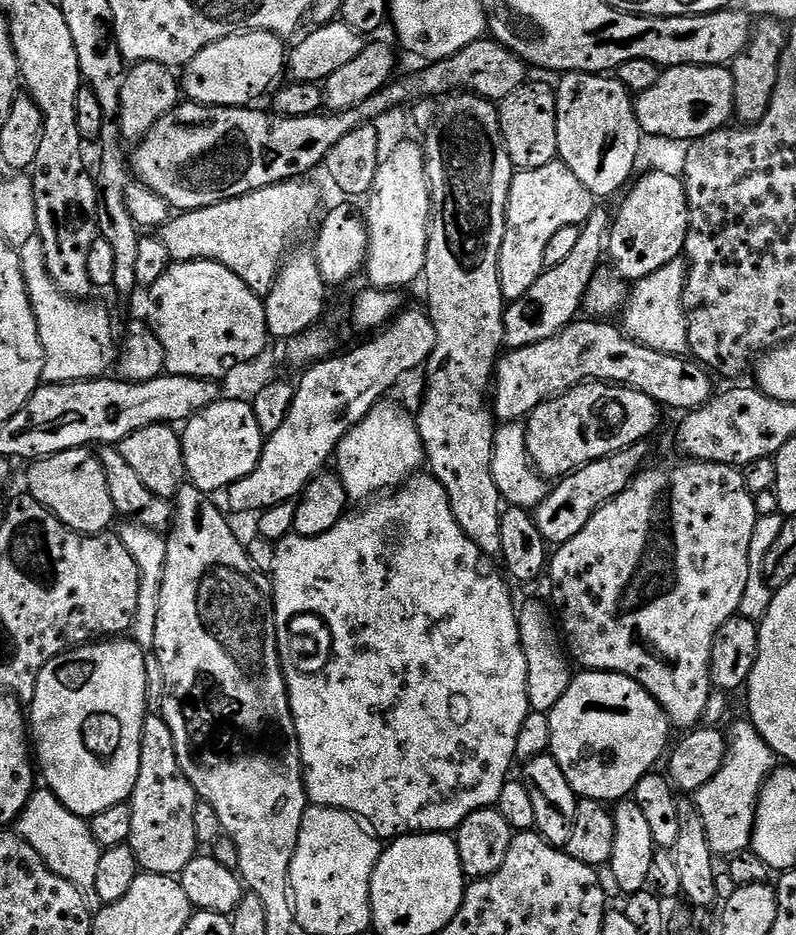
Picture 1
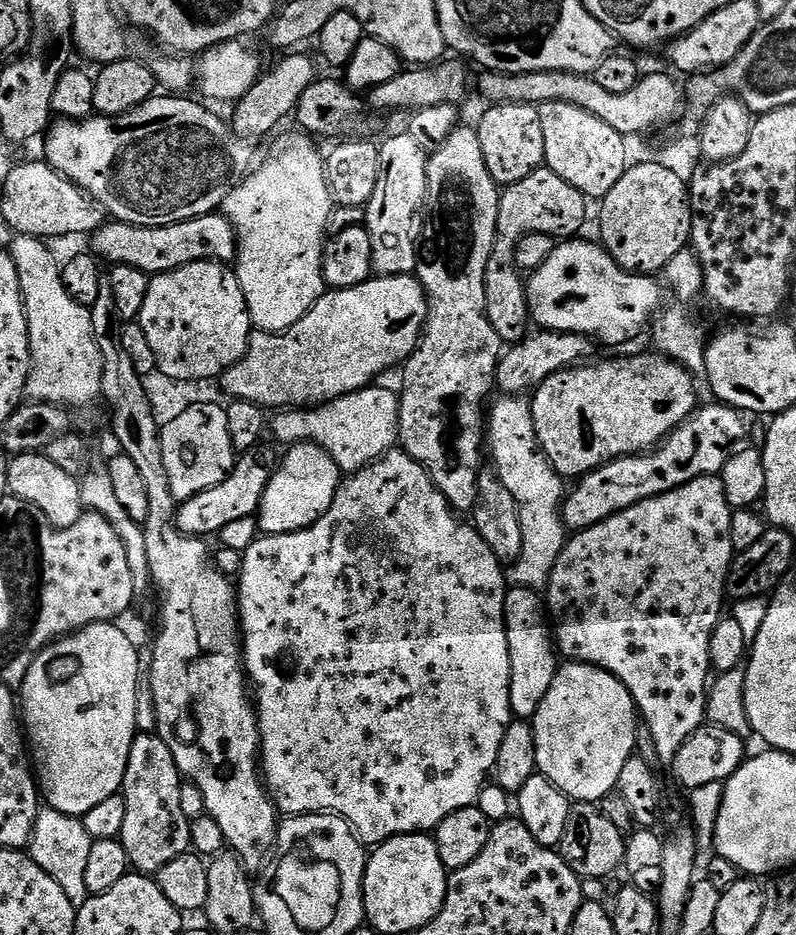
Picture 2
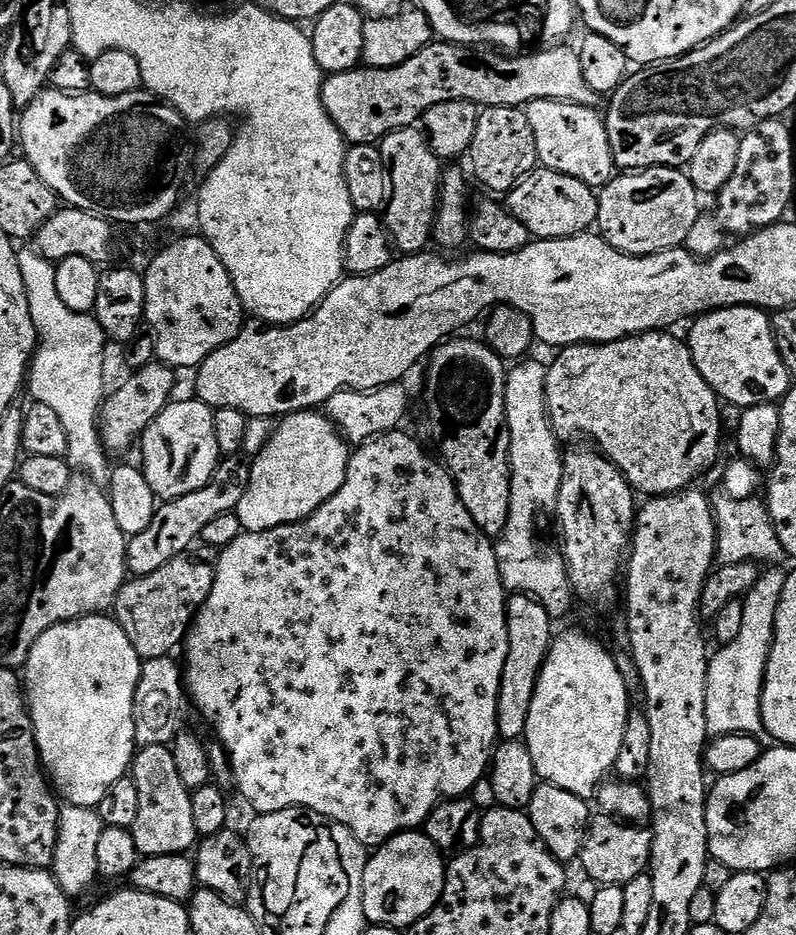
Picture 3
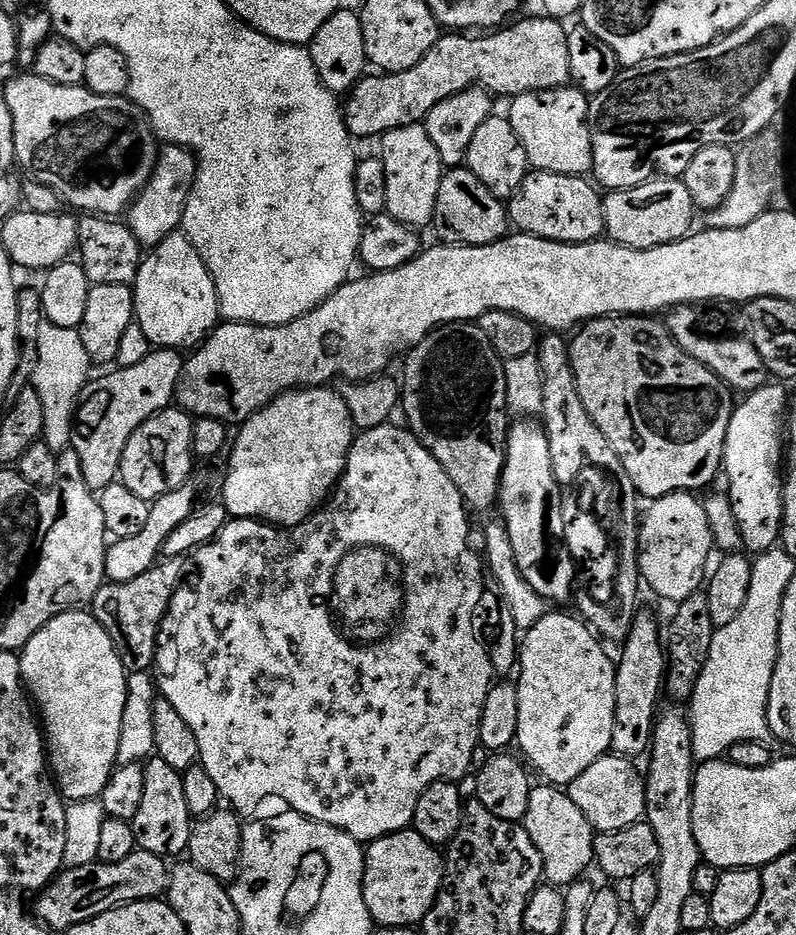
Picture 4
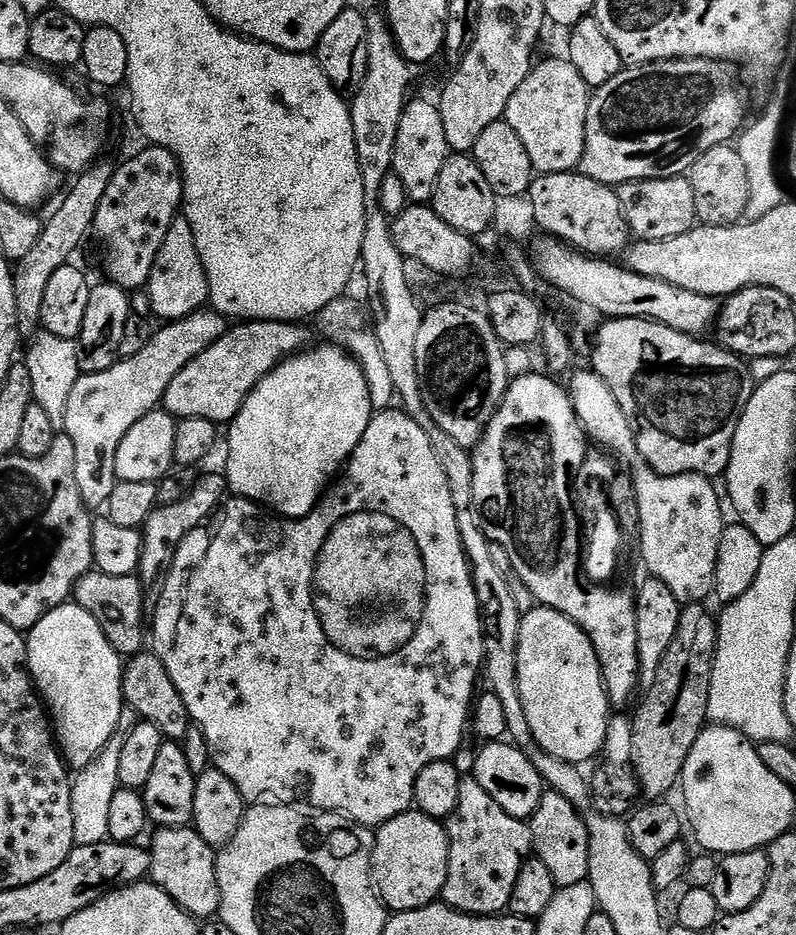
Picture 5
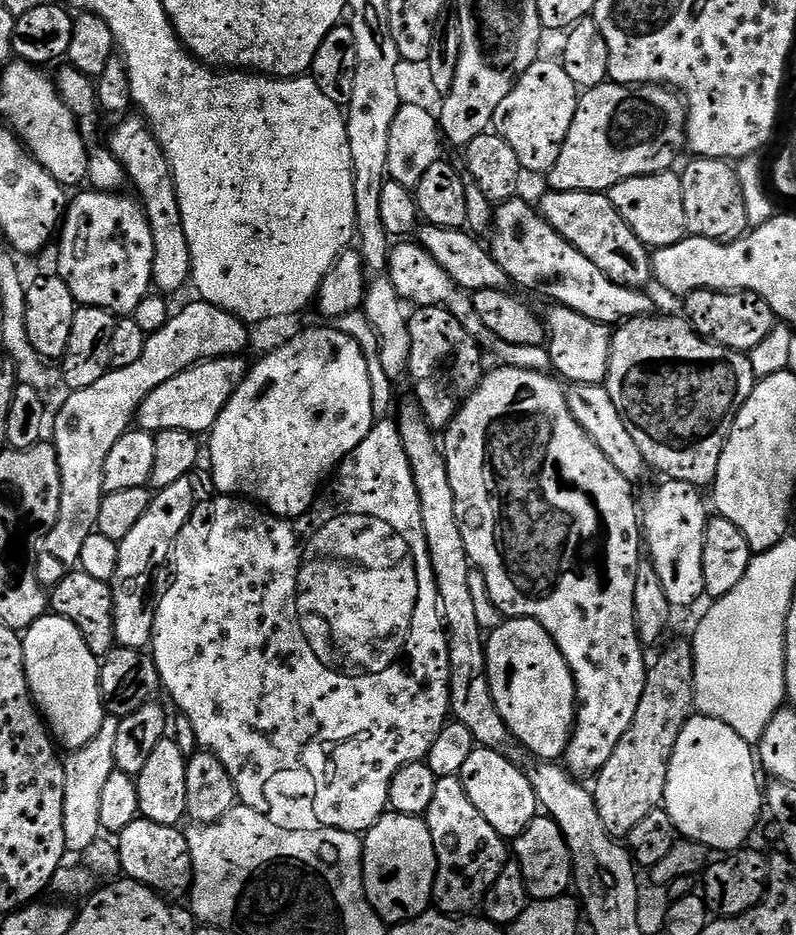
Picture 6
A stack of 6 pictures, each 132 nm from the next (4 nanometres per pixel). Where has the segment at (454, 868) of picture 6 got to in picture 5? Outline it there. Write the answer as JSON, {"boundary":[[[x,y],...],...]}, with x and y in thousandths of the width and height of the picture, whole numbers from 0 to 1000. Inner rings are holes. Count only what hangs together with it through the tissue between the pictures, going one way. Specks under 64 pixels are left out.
{"boundary":[[[592,845],[579,846],[578,851],[574,853],[573,865],[569,866],[567,873],[563,874],[560,878],[560,884],[563,884],[563,898],[560,894],[560,910],[563,912],[563,934],[558,940],[558,953],[555,955],[555,963],[559,963],[565,970],[569,971],[569,976],[582,978],[585,980],[592,980],[594,982],[618,982],[624,978],[632,976],[628,975],[639,970],[643,965],[643,956],[646,954],[646,948],[651,943],[651,935],[661,926],[661,920],[658,920],[658,911],[653,908],[653,903],[648,899],[648,890],[647,886],[651,886],[649,878],[641,877],[636,873],[624,868],[607,851],[603,850],[602,846]]]}

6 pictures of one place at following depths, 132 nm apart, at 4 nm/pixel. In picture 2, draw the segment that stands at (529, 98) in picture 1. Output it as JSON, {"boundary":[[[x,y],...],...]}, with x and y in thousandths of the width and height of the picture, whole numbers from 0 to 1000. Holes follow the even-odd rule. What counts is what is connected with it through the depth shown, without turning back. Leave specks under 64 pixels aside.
{"boundary":[[[618,111],[601,132],[611,178],[629,199],[656,195],[683,175],[686,148],[681,144],[678,117],[672,111]]]}

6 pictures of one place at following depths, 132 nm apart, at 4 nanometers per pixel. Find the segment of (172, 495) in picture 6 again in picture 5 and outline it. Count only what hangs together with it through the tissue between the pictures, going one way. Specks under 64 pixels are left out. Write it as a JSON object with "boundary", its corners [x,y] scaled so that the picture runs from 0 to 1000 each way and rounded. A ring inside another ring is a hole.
{"boundary":[[[256,513],[242,524],[242,526],[234,527],[227,535],[219,536],[212,543],[205,543],[205,541],[197,542],[191,551],[186,553],[186,556],[182,558],[178,566],[178,576],[176,580],[176,606],[173,609],[175,619],[180,621],[182,626],[193,624],[196,615],[198,615],[198,620],[202,613],[212,606],[217,590],[221,589],[221,585],[229,580],[229,575],[234,575],[234,571],[246,568],[247,565],[256,564],[256,561],[271,551],[279,539],[279,536],[276,536],[276,522],[279,526],[278,514],[275,518],[271,513]]]}

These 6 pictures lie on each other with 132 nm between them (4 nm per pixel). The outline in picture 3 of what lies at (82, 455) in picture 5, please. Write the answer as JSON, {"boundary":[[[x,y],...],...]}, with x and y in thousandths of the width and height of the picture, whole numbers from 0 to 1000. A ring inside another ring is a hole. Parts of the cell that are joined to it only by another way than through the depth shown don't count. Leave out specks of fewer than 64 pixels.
{"boundary":[[[192,387],[181,394],[172,394],[166,403],[132,427],[123,446],[126,451],[126,473],[137,484],[156,483],[180,467],[181,462],[198,447],[201,440],[216,427],[216,414],[224,405],[222,399],[210,389]]]}

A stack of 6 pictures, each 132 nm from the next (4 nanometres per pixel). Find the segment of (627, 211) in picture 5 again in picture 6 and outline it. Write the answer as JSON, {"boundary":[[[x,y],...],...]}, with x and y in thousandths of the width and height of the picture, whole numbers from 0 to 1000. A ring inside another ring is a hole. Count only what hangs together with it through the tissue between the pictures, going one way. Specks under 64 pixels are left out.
{"boundary":[[[848,183],[786,190],[786,195],[776,195],[761,207],[776,229],[781,229],[781,233],[791,242],[791,246],[796,246],[796,250],[802,250],[802,255],[815,266],[847,263],[866,251],[862,219],[857,217],[857,195]]]}

